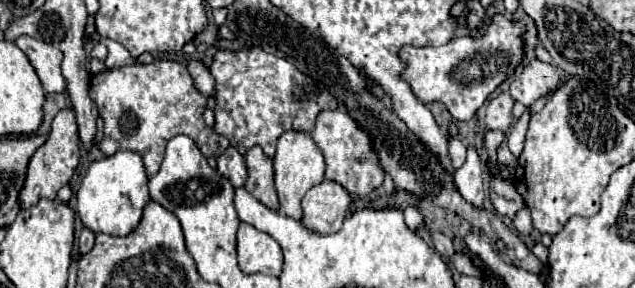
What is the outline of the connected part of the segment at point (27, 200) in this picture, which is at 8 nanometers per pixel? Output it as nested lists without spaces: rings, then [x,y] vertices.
[[[63,109],[53,119],[49,139],[29,159],[25,185],[23,185],[23,189],[19,191],[19,197],[17,197],[19,207],[27,209],[27,207],[35,205],[39,201],[39,197],[43,197],[43,199],[55,199],[57,191],[63,185],[67,185],[69,179],[73,177],[73,173],[77,169],[77,163],[79,163],[79,155],[81,153],[79,153],[79,133],[77,133],[75,113],[71,109]]]

